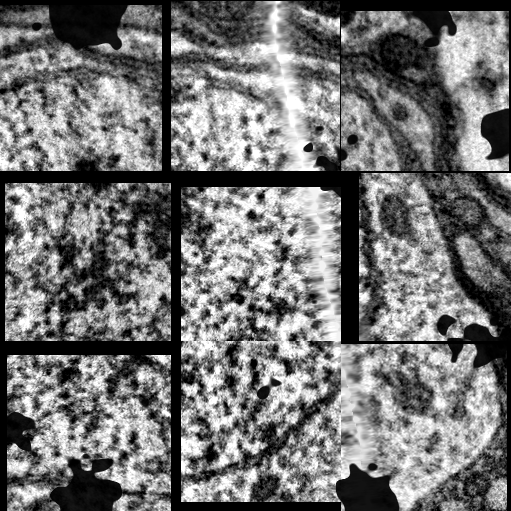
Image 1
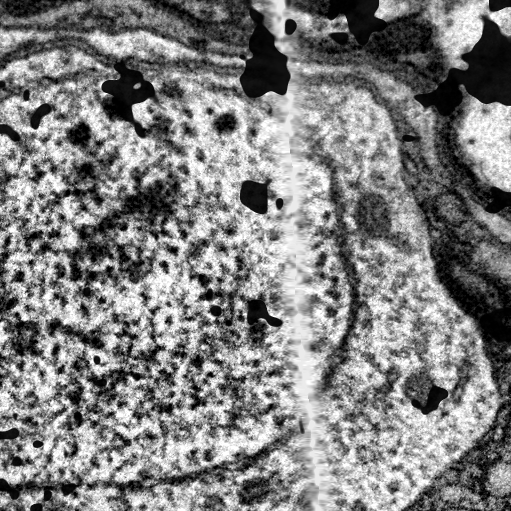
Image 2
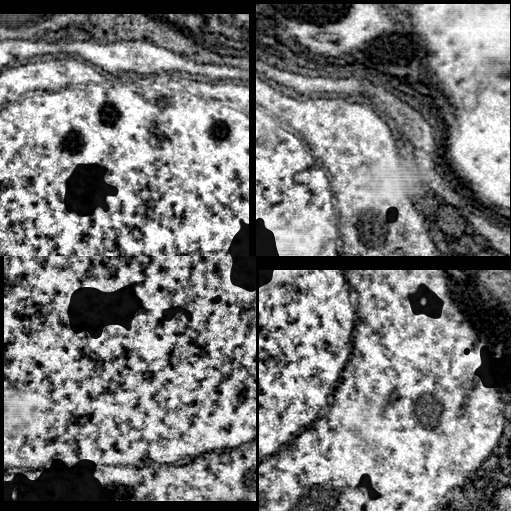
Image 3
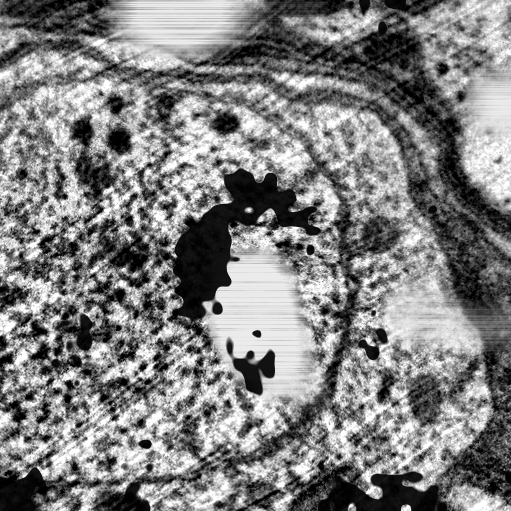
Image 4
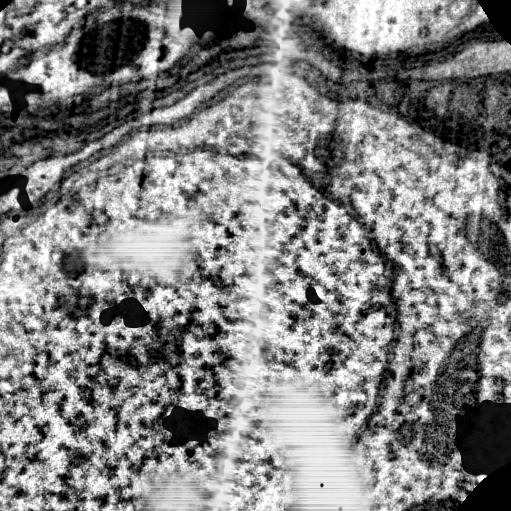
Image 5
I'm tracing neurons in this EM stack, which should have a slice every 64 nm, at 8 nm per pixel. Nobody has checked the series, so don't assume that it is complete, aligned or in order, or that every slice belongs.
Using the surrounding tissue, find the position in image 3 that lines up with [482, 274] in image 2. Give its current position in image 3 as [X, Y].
[485, 295]

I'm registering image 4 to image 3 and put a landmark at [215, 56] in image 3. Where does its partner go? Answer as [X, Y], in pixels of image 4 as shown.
[223, 52]

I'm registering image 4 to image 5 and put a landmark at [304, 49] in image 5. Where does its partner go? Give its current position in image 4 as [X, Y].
[427, 148]

